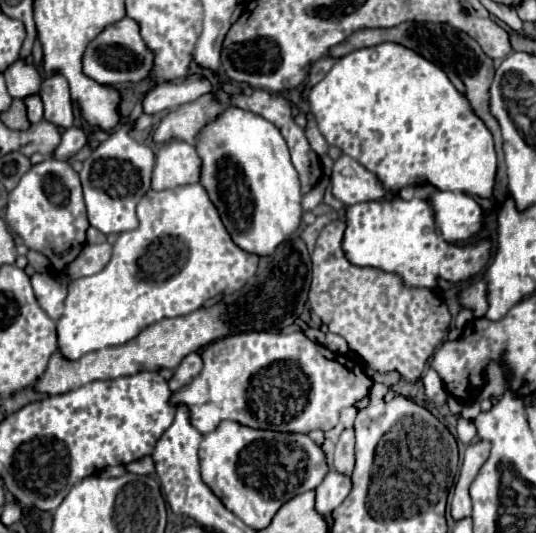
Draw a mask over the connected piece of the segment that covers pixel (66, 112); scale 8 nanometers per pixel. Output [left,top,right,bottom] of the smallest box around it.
[39,74,73,128]

